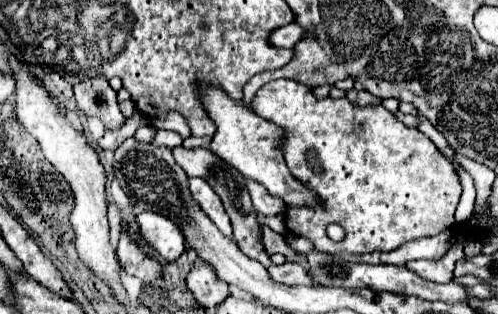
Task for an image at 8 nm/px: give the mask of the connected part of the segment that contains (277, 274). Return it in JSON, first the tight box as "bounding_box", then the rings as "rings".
{"bounding_box":[269,262,319,286],"rings":[[[285,262],[285,264],[281,264],[281,266],[271,266],[269,268],[269,274],[271,274],[271,278],[275,280],[275,282],[279,282],[279,284],[287,284],[287,286],[299,286],[299,284],[303,284],[303,286],[319,286],[313,278],[311,278],[311,274],[309,274],[309,270],[305,268],[305,266],[301,266],[301,264],[297,264],[297,262]]]}

